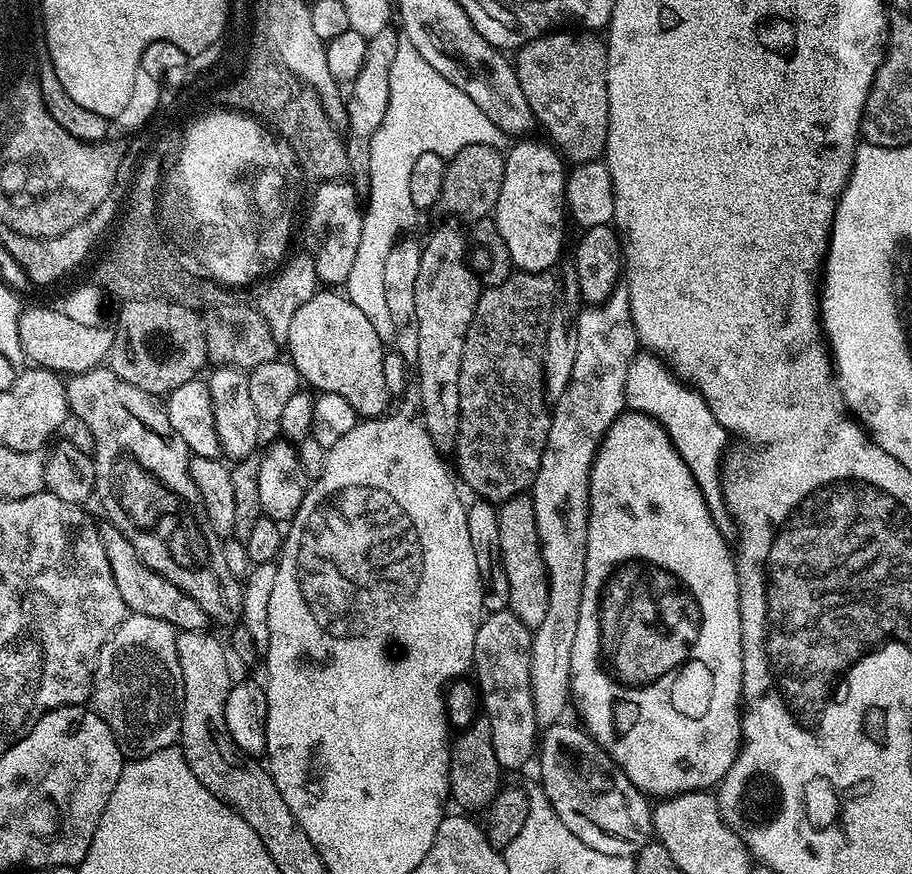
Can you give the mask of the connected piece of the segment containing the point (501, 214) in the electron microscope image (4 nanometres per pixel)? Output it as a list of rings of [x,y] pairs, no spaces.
[[[532,138],[517,139],[507,149],[494,227],[500,235],[499,243],[504,244],[503,251],[519,271],[547,272],[555,269],[564,248],[566,164],[551,143],[528,139]]]

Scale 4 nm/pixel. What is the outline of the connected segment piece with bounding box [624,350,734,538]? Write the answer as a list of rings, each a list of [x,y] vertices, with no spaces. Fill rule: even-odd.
[[[640,350],[630,362],[630,370],[626,374],[624,399],[631,411],[645,412],[654,417],[666,430],[682,462],[686,462],[690,474],[694,474],[720,533],[725,538],[731,537],[734,521],[722,495],[722,457],[729,447],[727,444],[728,440],[730,441],[730,433],[720,425],[718,418],[714,418],[702,394],[679,379],[659,356],[648,350]]]

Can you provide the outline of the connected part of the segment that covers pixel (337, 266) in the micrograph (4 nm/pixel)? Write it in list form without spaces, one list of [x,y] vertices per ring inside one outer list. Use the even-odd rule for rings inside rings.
[[[343,179],[324,181],[313,195],[316,205],[308,211],[310,226],[304,231],[306,252],[312,257],[316,279],[321,285],[342,286],[348,281],[354,254],[358,254],[358,238],[362,238],[362,204],[355,189]]]

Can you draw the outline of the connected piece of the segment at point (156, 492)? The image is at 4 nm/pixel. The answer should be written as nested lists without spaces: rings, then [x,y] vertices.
[[[101,366],[99,368],[91,368],[89,372],[77,372],[67,377],[64,389],[66,390],[66,398],[68,399],[69,413],[77,421],[85,423],[94,434],[96,461],[96,490],[95,495],[100,496],[100,504],[104,507],[107,519],[118,530],[122,530],[122,534],[130,542],[130,546],[134,546],[134,550],[140,554],[142,562],[146,566],[150,566],[150,570],[154,570],[158,574],[162,574],[162,578],[166,578],[170,582],[174,582],[174,586],[178,586],[178,590],[182,590],[186,594],[190,594],[190,598],[194,598],[194,602],[198,602],[198,606],[202,606],[202,610],[208,615],[209,621],[215,624],[228,624],[227,626],[235,626],[241,623],[242,616],[242,598],[244,597],[244,589],[241,581],[230,572],[223,558],[223,546],[221,537],[215,536],[212,527],[208,525],[208,515],[204,509],[202,502],[202,494],[198,494],[198,486],[194,486],[194,478],[190,478],[190,453],[186,442],[182,442],[182,437],[174,431],[174,426],[170,426],[170,418],[166,414],[163,403],[152,393],[142,390],[138,386],[130,386],[130,382],[126,382],[122,378],[118,378],[118,374],[114,374],[111,368]]]

